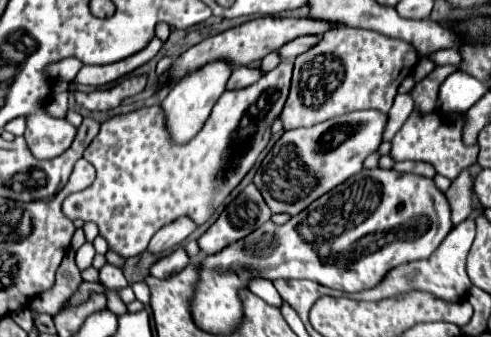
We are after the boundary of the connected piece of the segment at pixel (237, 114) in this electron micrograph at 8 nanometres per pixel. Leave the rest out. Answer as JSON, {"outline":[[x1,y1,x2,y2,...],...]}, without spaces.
{"outline":[[283,59,273,71,263,75,247,89,225,91,215,103,201,133,197,133,195,139,185,145,175,145,169,141,163,113,159,107,143,107,131,113,113,115,111,119,103,121,97,137,89,143,83,155,97,169,97,179,91,187,83,189,81,193,73,193,63,201,65,217,69,217,71,221,81,219,85,223,95,223,99,227,99,235,105,237,105,241,109,243,109,249,125,259,143,253,151,237,171,221,191,217,195,225,207,223,215,209,227,199,227,195,241,183,241,179,253,167,259,153,267,147,271,137,271,125,281,115,289,95,291,71,293,61]]}

